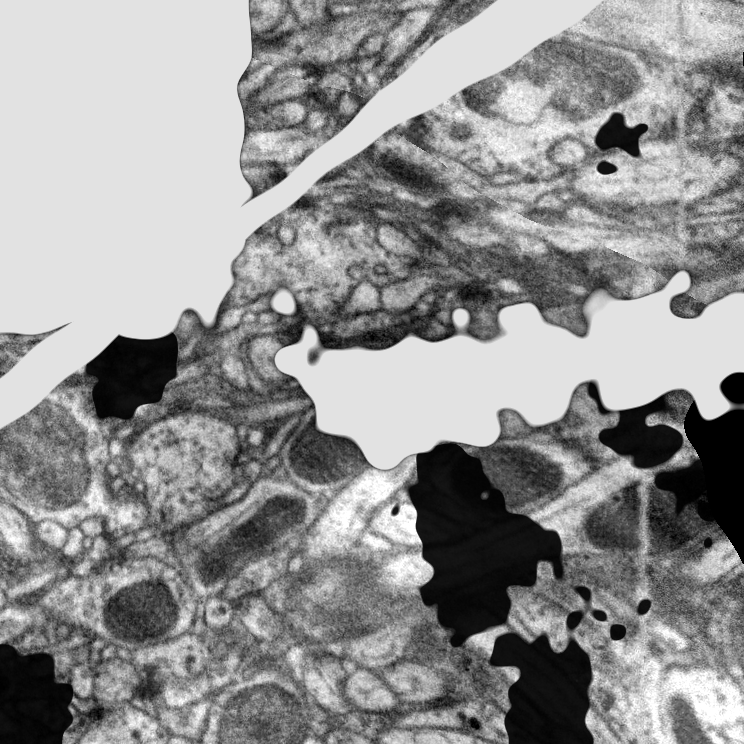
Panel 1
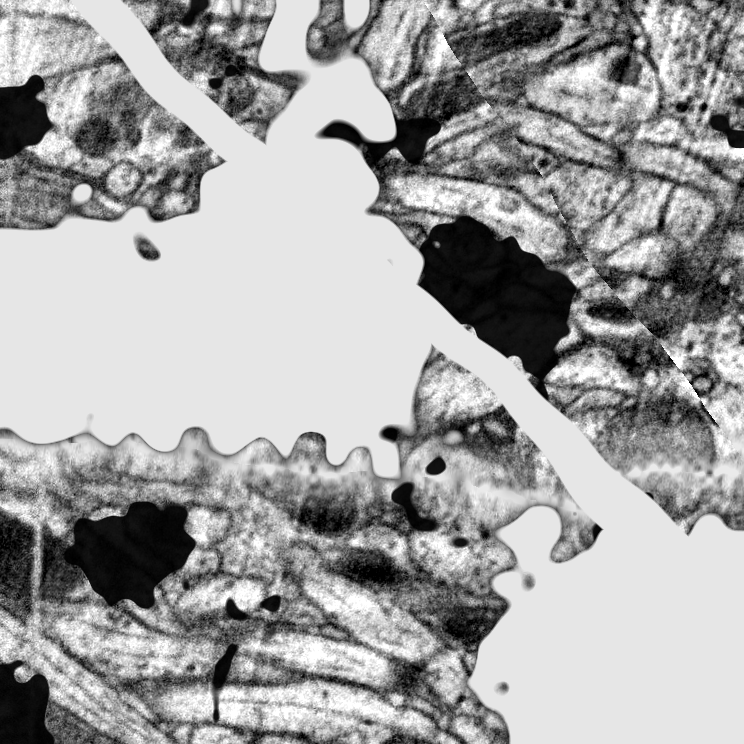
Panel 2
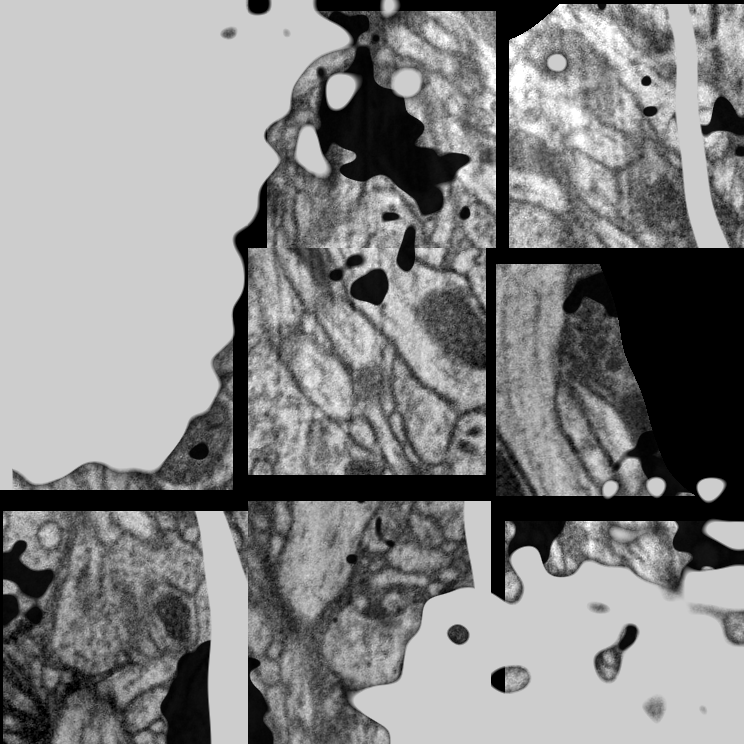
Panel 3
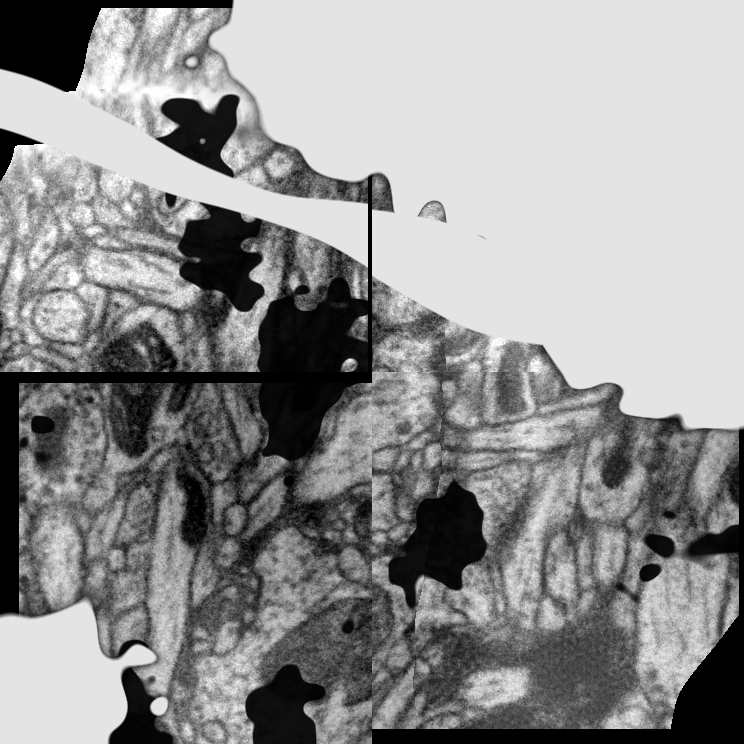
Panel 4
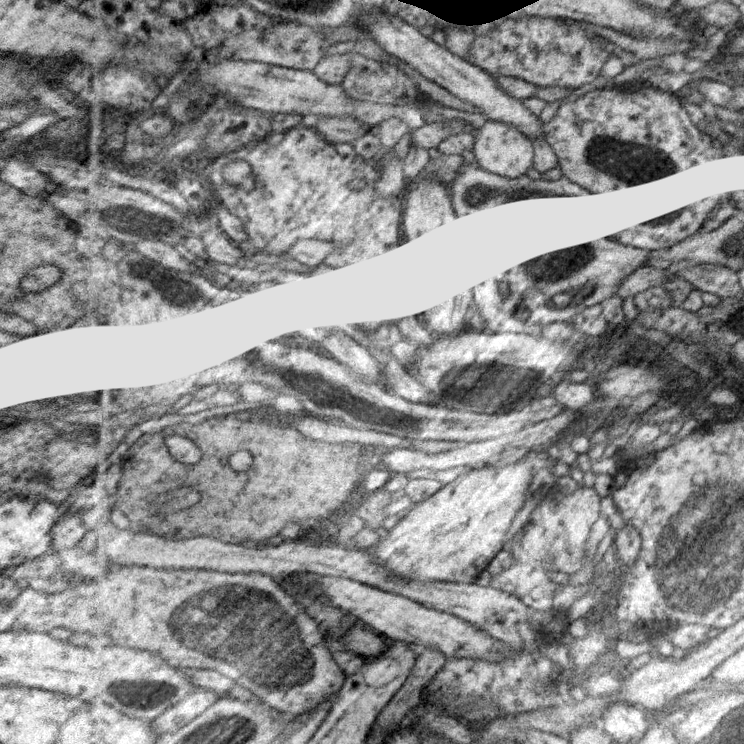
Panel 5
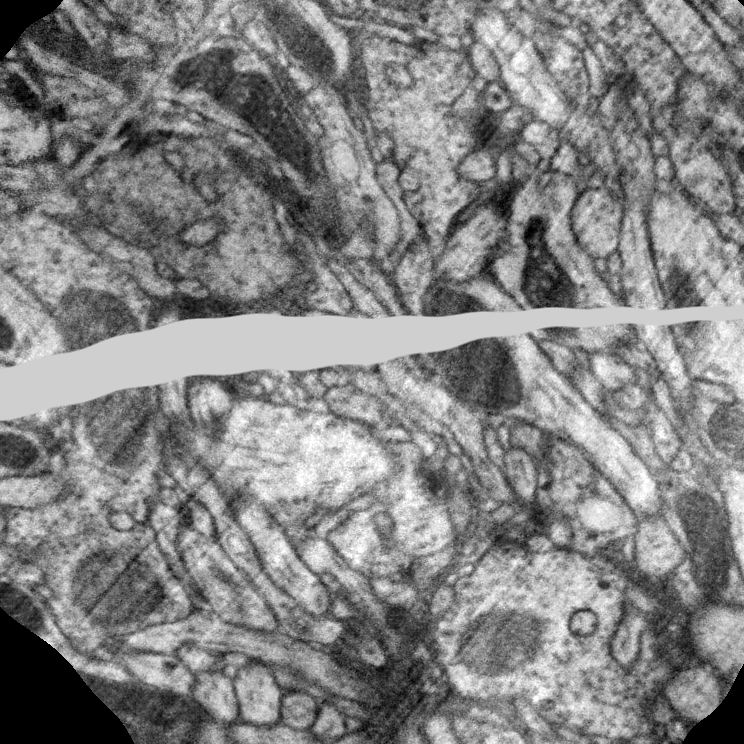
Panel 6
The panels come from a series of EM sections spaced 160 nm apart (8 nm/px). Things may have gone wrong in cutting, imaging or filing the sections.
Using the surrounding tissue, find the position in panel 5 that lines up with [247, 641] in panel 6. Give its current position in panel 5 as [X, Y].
[522, 736]

